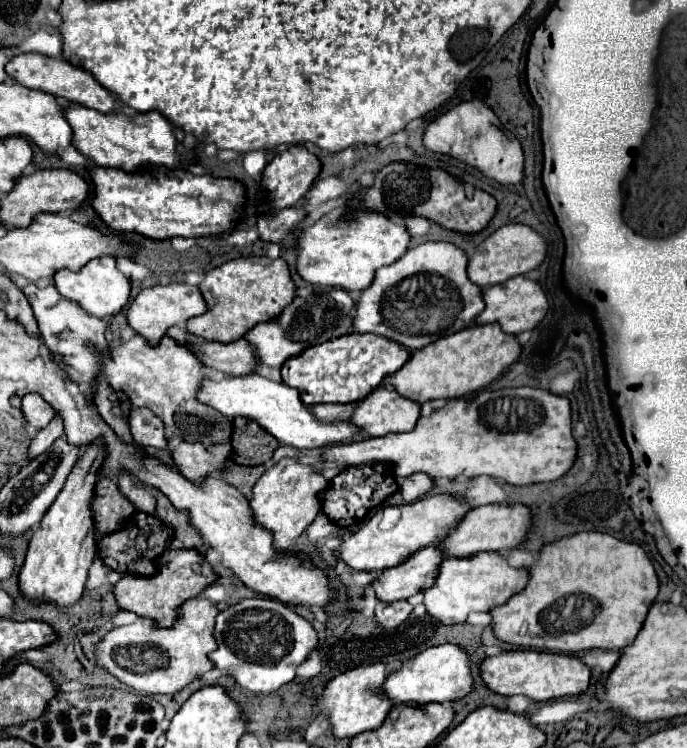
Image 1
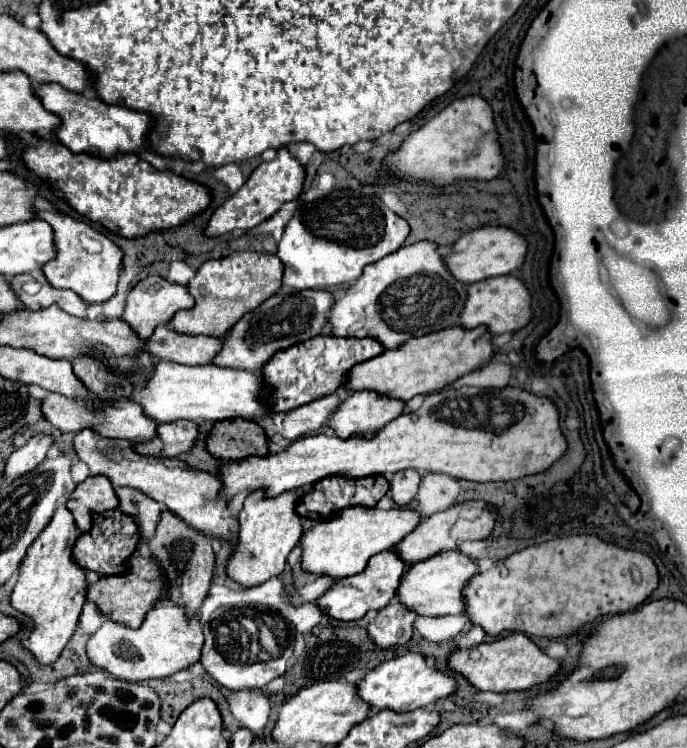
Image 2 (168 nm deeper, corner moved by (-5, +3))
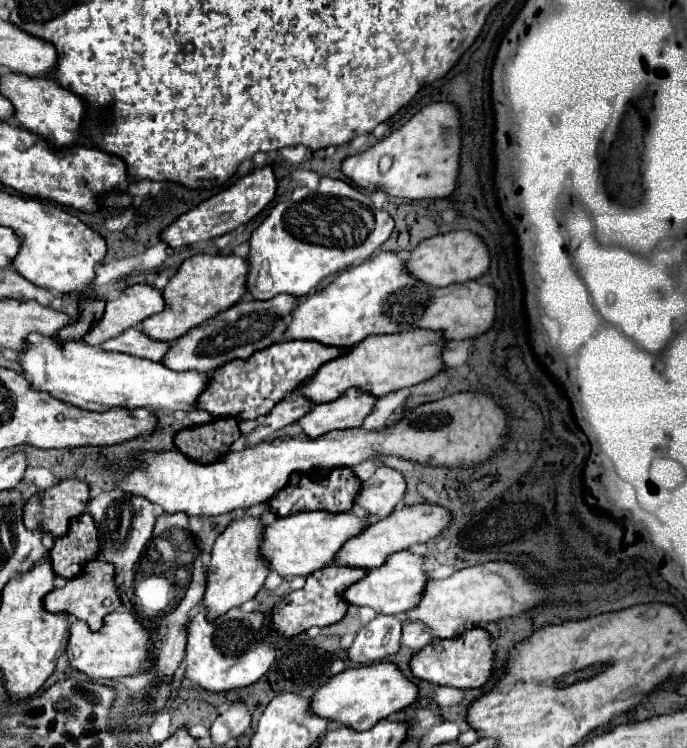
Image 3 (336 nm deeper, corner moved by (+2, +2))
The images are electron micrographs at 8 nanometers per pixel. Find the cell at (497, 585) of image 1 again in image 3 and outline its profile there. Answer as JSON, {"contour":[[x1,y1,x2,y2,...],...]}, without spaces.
{"contour":[[408,550,396,552,396,554,392,554,392,558,388,558,388,562,384,566,370,570,366,578,356,582,356,586,350,586,344,592,344,598,350,604,370,606,382,614,406,614,408,610,418,606,418,602,424,596,424,588,430,582,428,572,424,570,424,562,426,562,424,556,412,554]]}

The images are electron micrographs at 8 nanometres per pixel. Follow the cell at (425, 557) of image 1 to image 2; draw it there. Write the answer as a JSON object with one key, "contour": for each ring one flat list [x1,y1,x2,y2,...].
{"contour":[[393,551,377,553,375,557,371,557,371,561,367,561,367,569,363,569,363,573,333,581,333,585,317,599,317,607,321,609,321,613,327,613,337,621,361,619,369,609,383,609,389,599,395,597,395,589,399,587,399,579,407,567,409,565,399,561]]}

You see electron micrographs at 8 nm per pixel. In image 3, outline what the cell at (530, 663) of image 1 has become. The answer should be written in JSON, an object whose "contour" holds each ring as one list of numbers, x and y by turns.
{"contour":[[472,628,456,638,430,642,426,648,422,648,412,656,410,666,416,678,434,682,438,686,482,688,494,672,494,662,496,662,496,650,492,646,492,636,482,628]]}

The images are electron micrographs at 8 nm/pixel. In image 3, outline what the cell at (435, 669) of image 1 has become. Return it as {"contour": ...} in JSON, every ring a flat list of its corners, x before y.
{"contour":[[378,662,358,666,332,676,314,696,312,712,338,724,348,724,354,730,368,730,390,714,404,710,418,700,418,686,410,682,394,662]]}

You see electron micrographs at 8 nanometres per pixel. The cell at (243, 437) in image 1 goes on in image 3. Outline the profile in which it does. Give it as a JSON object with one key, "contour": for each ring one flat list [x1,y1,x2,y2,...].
{"contour":[[214,418,208,424,184,428,176,434,176,448,196,460,196,462,214,462,230,452,234,440,242,436,238,420,234,418]]}

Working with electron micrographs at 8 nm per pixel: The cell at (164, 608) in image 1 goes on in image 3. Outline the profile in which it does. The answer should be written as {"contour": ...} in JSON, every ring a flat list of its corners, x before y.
{"contour":[[94,560,92,564,88,564,84,568,84,574,80,574,78,578,68,580,68,584,64,588,56,588,46,596,46,610,50,612,68,612,74,614,78,620,84,620,90,630,100,630,104,626,104,618,118,610,122,606,122,598,118,594,118,586,114,582,114,566,110,562,104,560]]}

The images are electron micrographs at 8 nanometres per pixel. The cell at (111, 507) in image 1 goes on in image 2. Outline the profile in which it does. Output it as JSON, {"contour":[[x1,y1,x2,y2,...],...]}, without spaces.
{"contour":[[103,475,87,477,83,483,75,487,75,491,69,495,67,509,75,517,75,525,81,533,85,533,91,527,93,513,105,513,109,509,115,509,119,505,111,481]]}

